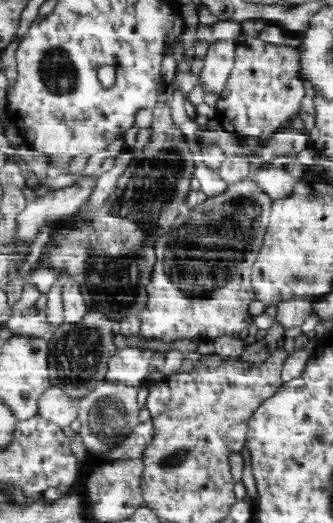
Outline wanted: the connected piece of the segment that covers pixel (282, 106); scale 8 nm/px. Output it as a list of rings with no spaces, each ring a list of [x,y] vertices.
[[[255,39],[244,40],[236,49],[234,69],[219,94],[216,117],[221,119],[223,129],[240,138],[262,137],[276,132],[277,128],[302,105],[306,93],[302,76],[302,56],[297,48],[284,45],[268,45]]]

